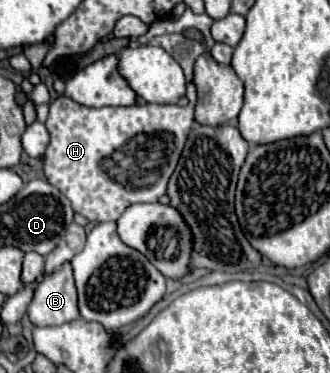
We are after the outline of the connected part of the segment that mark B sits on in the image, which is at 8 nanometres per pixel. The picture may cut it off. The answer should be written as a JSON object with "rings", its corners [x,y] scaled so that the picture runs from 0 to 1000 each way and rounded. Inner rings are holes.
{"rings":[[[209,702],[118,745],[82,847],[106,874],[173,874],[239,853],[233,777]]]}

